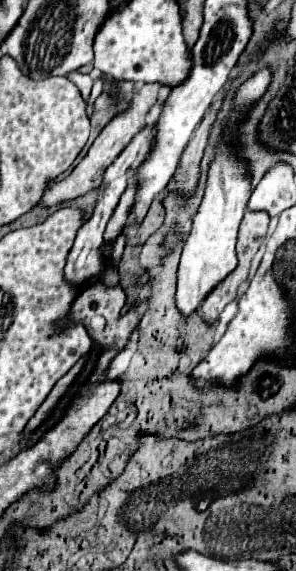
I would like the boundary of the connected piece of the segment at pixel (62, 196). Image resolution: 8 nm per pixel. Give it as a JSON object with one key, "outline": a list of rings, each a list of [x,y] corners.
{"outline":[[[144,84],[130,100],[128,108],[124,112],[120,112],[118,116],[114,116],[106,126],[104,130],[100,132],[100,136],[94,140],[94,144],[90,146],[88,154],[80,160],[80,164],[70,172],[70,176],[66,176],[64,180],[56,182],[42,198],[42,204],[44,206],[54,206],[54,204],[60,204],[64,200],[72,200],[72,198],[78,198],[78,196],[84,196],[88,190],[92,188],[98,188],[100,182],[102,182],[102,176],[104,176],[104,170],[118,158],[118,154],[128,146],[130,138],[134,138],[140,130],[144,130],[146,126],[146,116],[148,116],[148,110],[156,104],[158,100],[158,92],[160,92],[160,84]]]}

